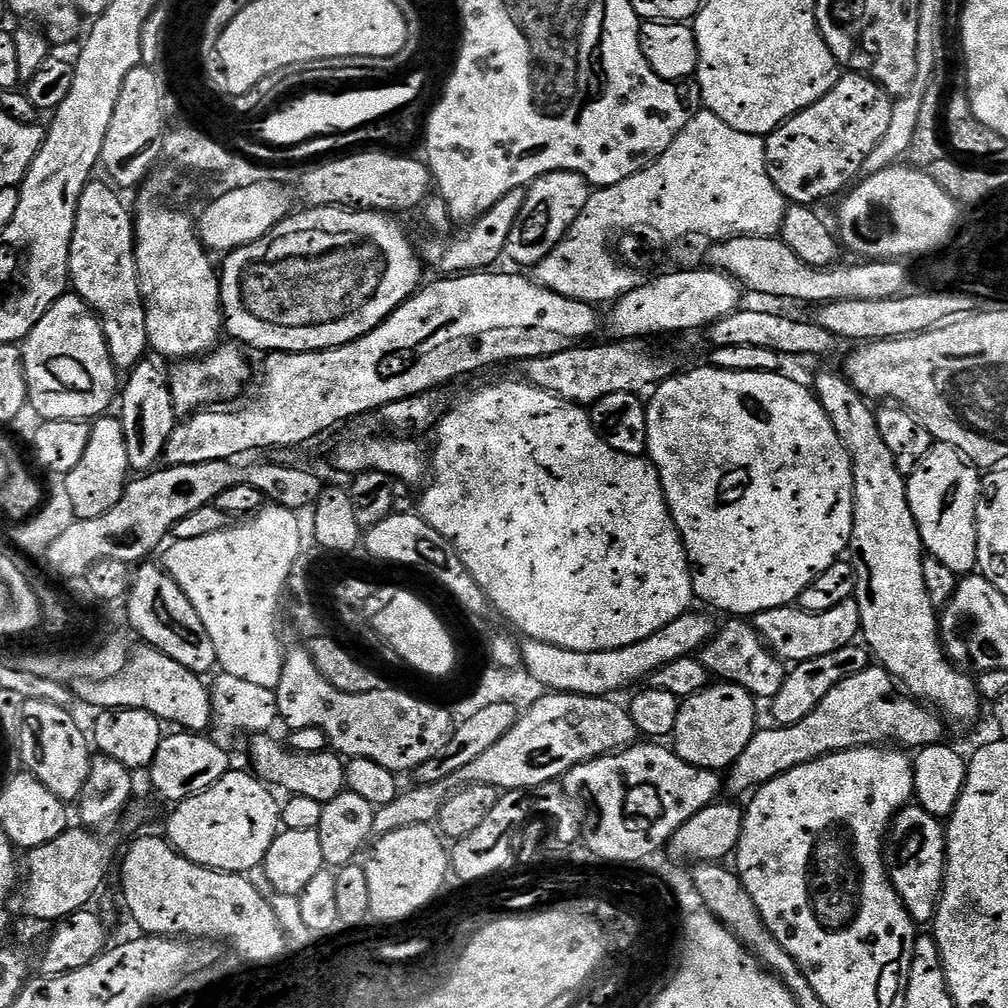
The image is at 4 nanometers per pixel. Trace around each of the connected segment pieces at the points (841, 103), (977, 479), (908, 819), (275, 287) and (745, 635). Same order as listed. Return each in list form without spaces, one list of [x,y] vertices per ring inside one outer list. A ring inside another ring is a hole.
[[[849,71],[841,75],[840,81],[821,100],[814,102],[814,106],[791,116],[781,128],[773,130],[764,141],[766,166],[785,201],[812,206],[816,204],[815,200],[824,200],[835,192],[843,193],[861,175],[867,155],[878,146],[889,129],[893,101],[877,80]]]
[[[933,443],[922,462],[907,477],[908,501],[929,556],[950,566],[958,574],[977,571],[976,507],[981,495],[982,476],[965,457],[949,444]]]
[[[922,807],[901,808],[890,829],[890,855],[887,857],[888,877],[894,890],[900,895],[900,901],[912,915],[917,926],[928,926],[936,919],[936,907],[940,905],[940,894],[944,890],[944,874],[948,867],[948,842],[946,828],[937,817],[932,816]]]
[[[305,207],[305,212],[297,211],[288,217],[276,228],[271,228],[265,236],[258,238],[258,242],[250,242],[246,246],[234,249],[223,257],[224,265],[218,268],[220,277],[220,309],[224,311],[223,331],[233,336],[235,343],[240,346],[249,344],[257,348],[260,354],[269,352],[321,352],[327,348],[337,348],[343,344],[354,342],[366,334],[370,334],[391,312],[398,310],[411,296],[415,296],[421,287],[420,268],[422,260],[418,255],[418,248],[412,245],[410,237],[404,233],[399,219],[382,212],[371,210],[353,210],[351,208],[317,208]]]
[[[728,618],[725,624],[715,629],[714,635],[698,653],[702,666],[717,681],[741,684],[751,696],[771,698],[782,690],[786,675],[785,661],[781,660],[767,644],[755,627],[744,618]]]

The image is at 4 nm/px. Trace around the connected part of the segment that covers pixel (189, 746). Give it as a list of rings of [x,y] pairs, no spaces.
[[[176,730],[165,735],[158,746],[158,754],[154,754],[152,767],[147,769],[146,776],[152,779],[152,788],[164,800],[172,800],[173,805],[180,804],[186,798],[194,798],[194,794],[202,794],[214,782],[218,782],[233,767],[228,752],[220,744],[211,740],[211,735],[197,734],[187,730]]]

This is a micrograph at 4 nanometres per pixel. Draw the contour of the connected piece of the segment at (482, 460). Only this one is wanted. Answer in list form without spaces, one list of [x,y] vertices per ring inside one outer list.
[[[523,378],[500,380],[497,384],[488,384],[478,389],[469,400],[467,397],[466,402],[447,412],[440,419],[435,436],[436,453],[433,451],[430,456],[430,479],[424,497],[420,496],[418,500],[419,515],[430,526],[434,526],[442,538],[452,543],[466,570],[470,570],[474,582],[482,586],[489,605],[493,609],[497,608],[521,632],[521,637],[562,646],[566,650],[610,650],[642,642],[642,638],[650,638],[650,634],[662,630],[662,626],[674,622],[674,618],[693,607],[692,566],[680,532],[676,529],[672,511],[668,509],[658,470],[644,456],[622,454],[610,447],[592,425],[587,407],[571,404],[568,400],[529,384]]]

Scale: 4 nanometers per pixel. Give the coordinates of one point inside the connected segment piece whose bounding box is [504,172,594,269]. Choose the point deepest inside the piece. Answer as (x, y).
(553, 203)

